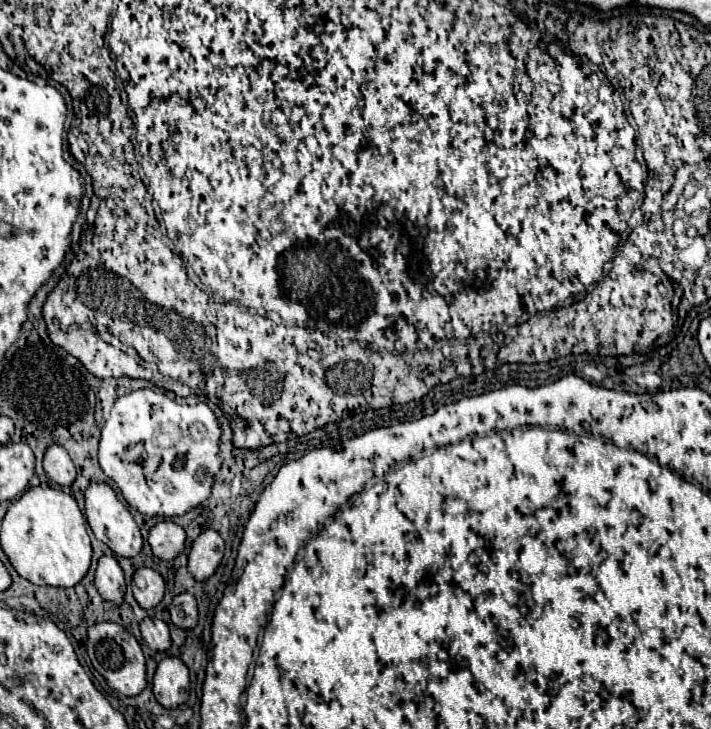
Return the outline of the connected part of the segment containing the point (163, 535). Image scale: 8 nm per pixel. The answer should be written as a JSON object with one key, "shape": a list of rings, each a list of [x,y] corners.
{"shape":[[[163,520],[149,530],[147,540],[157,558],[173,560],[185,548],[185,530],[171,520]]]}

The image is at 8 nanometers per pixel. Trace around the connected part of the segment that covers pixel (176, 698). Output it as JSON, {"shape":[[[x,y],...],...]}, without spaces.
{"shape":[[[167,656],[157,664],[153,694],[165,708],[177,708],[189,698],[189,670],[181,658]]]}

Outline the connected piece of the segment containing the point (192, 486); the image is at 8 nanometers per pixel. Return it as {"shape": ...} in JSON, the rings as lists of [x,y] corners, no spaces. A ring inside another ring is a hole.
{"shape":[[[151,388],[135,390],[117,398],[109,418],[105,420],[99,440],[99,464],[103,472],[115,480],[129,506],[139,508],[139,512],[147,516],[181,516],[207,500],[211,494],[213,476],[221,466],[219,436],[221,428],[217,416],[205,402],[195,406],[177,404],[161,392],[153,392]]]}

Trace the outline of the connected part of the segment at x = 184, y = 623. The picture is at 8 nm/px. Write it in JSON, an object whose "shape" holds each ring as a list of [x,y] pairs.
{"shape":[[[183,592],[171,600],[169,606],[171,622],[179,628],[193,628],[197,624],[197,602],[191,594]]]}

